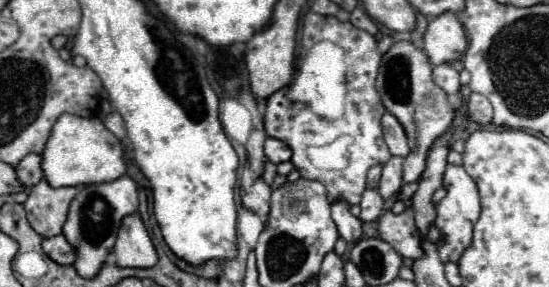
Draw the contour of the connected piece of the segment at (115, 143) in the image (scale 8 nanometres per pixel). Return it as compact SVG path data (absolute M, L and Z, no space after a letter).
M75 114L59 116L43 150L43 174L53 188L111 182L125 176L125 172L127 162L123 146L119 138L105 128L101 118L81 118Z

